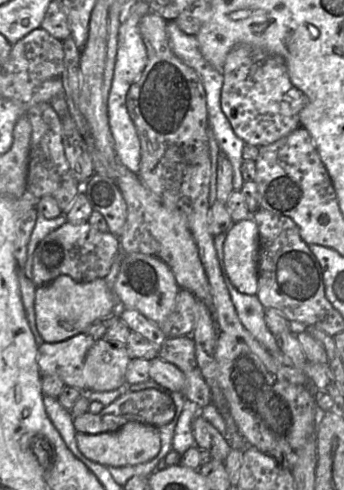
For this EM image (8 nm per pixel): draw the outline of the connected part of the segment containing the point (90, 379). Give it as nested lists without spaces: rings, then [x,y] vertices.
[[[100,339],[85,358],[86,382],[93,391],[112,391],[126,383],[126,370],[132,357],[126,344]]]

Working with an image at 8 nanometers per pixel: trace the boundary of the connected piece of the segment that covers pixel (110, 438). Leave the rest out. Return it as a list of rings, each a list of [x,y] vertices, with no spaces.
[[[131,421],[115,432],[96,435],[76,432],[77,447],[89,460],[104,466],[122,467],[146,463],[156,457],[161,449],[159,428]]]

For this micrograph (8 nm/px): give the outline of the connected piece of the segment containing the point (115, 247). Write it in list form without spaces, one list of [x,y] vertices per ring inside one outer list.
[[[67,222],[38,243],[33,255],[32,281],[39,287],[52,282],[60,275],[68,275],[79,283],[105,278],[120,250],[119,238],[110,232],[101,232],[89,222]]]

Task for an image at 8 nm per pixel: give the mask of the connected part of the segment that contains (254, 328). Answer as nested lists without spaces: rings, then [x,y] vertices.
[[[227,232],[214,237],[214,246],[224,283],[229,291],[231,300],[238,317],[245,329],[269,352],[283,353],[275,336],[265,322],[266,308],[261,304],[257,295],[247,295],[239,292],[231,283],[224,265],[223,246]]]

